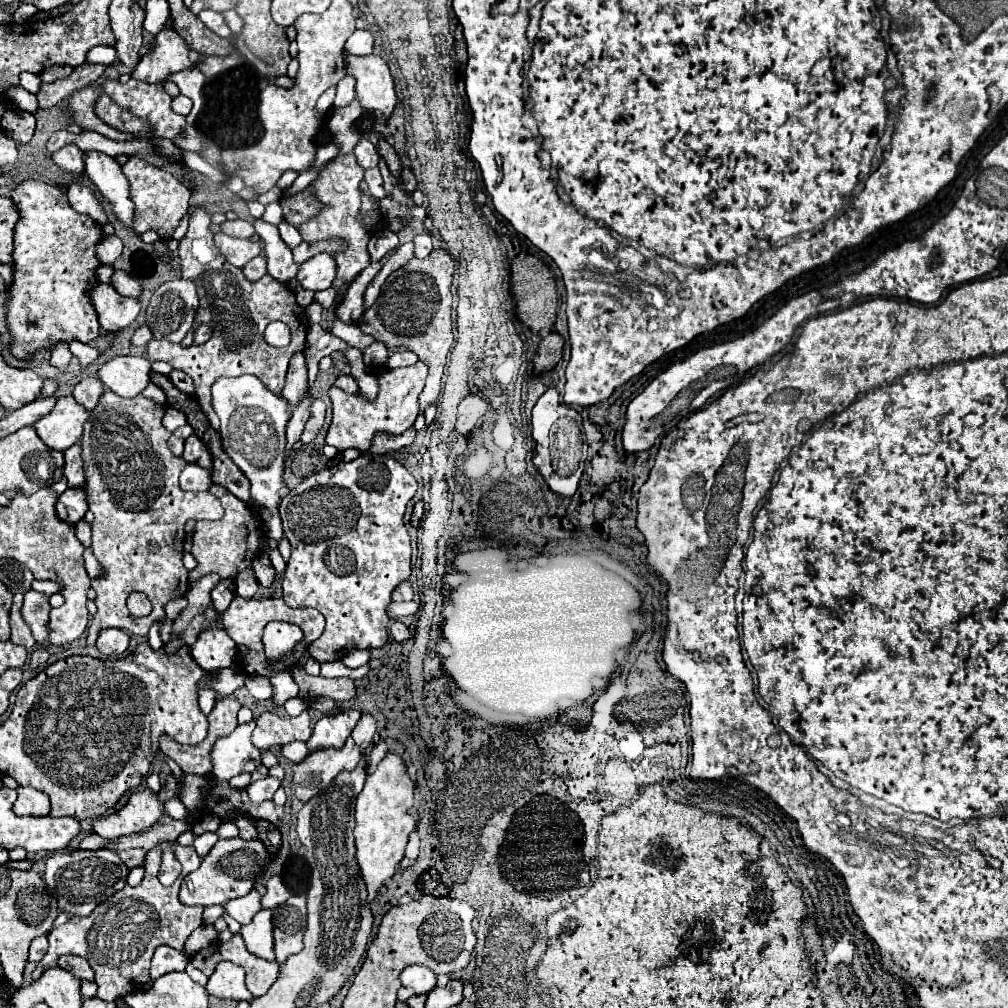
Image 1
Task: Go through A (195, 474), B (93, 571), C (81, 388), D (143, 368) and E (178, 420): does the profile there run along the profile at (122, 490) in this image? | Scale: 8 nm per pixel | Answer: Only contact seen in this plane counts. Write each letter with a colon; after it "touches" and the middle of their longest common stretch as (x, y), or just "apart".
A: touches (188, 490)
B: touches (100, 564)
C: touches (98, 400)
D: touches (120, 395)
E: touches (162, 423)

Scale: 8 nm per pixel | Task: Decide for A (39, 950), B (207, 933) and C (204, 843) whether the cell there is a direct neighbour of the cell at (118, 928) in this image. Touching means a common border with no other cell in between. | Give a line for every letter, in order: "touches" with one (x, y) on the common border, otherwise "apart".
A: touches (47, 949)
B: touches (190, 934)
C: touches (196, 852)

